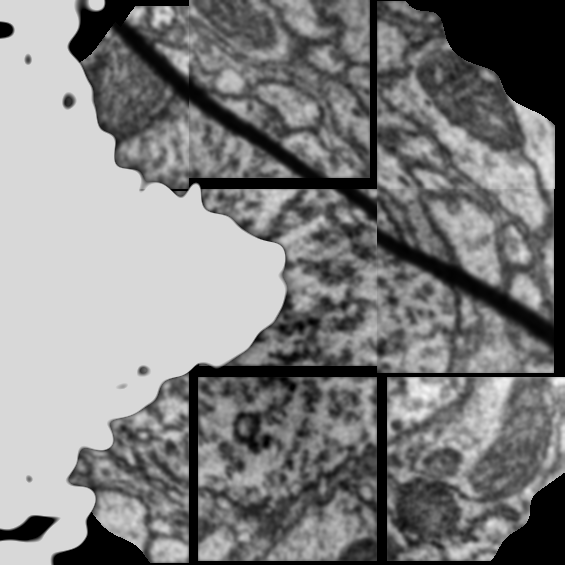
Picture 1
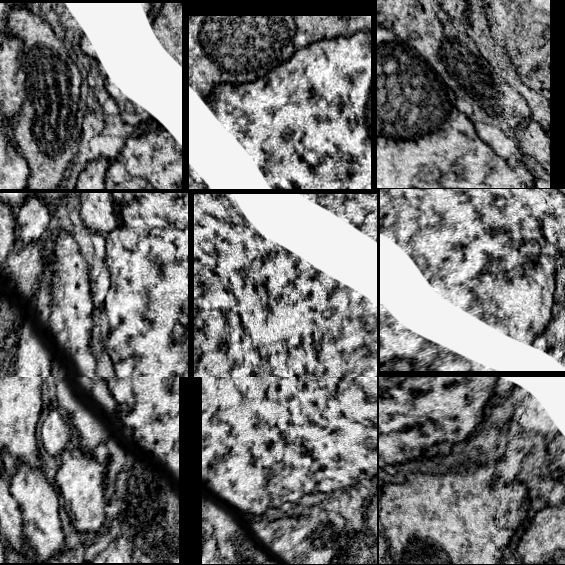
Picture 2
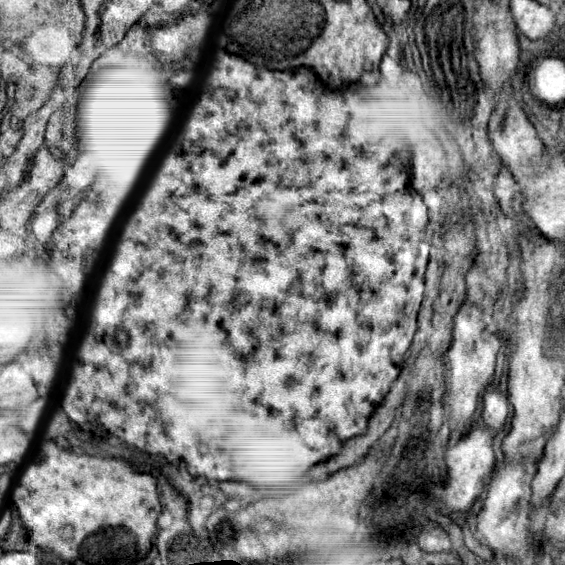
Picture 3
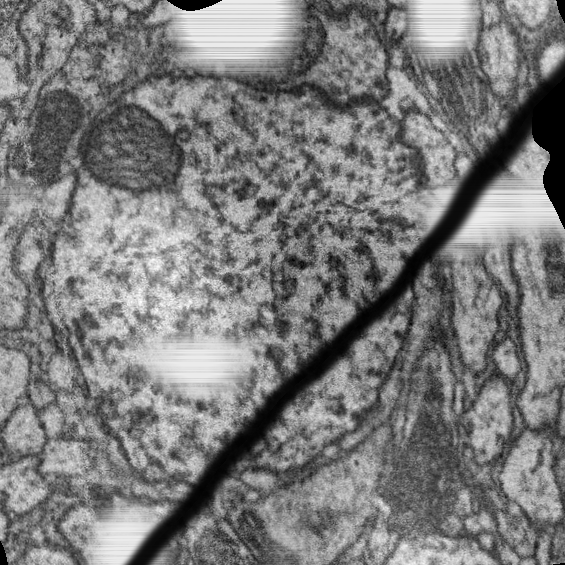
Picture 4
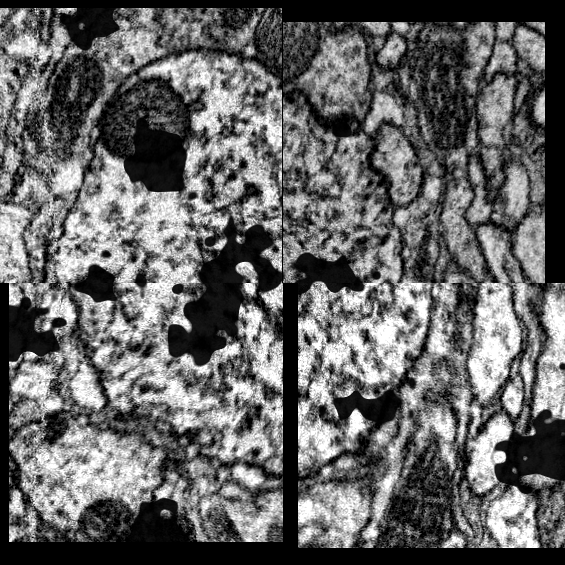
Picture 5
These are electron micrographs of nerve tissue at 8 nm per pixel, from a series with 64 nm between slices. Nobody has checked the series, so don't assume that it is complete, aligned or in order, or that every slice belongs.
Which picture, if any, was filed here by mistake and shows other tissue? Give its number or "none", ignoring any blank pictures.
none

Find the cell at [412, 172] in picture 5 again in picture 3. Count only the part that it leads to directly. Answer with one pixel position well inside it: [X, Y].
[430, 159]

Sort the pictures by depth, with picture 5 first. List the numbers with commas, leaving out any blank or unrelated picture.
5, 4, 3, 2, 1

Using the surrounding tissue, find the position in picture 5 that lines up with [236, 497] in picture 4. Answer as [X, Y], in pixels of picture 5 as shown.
[215, 487]

